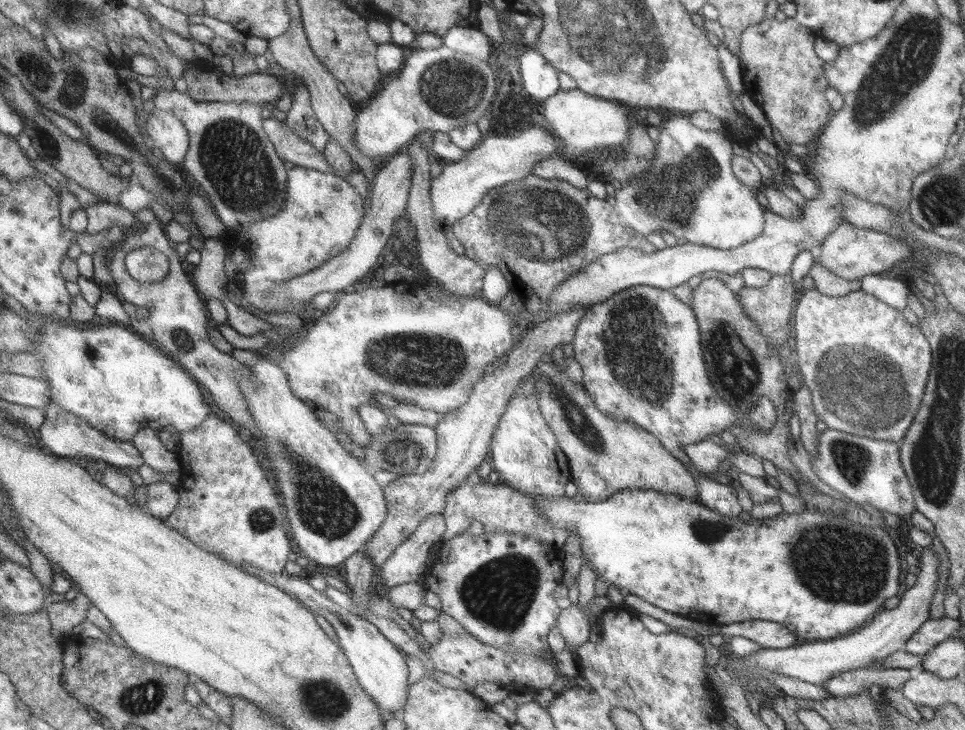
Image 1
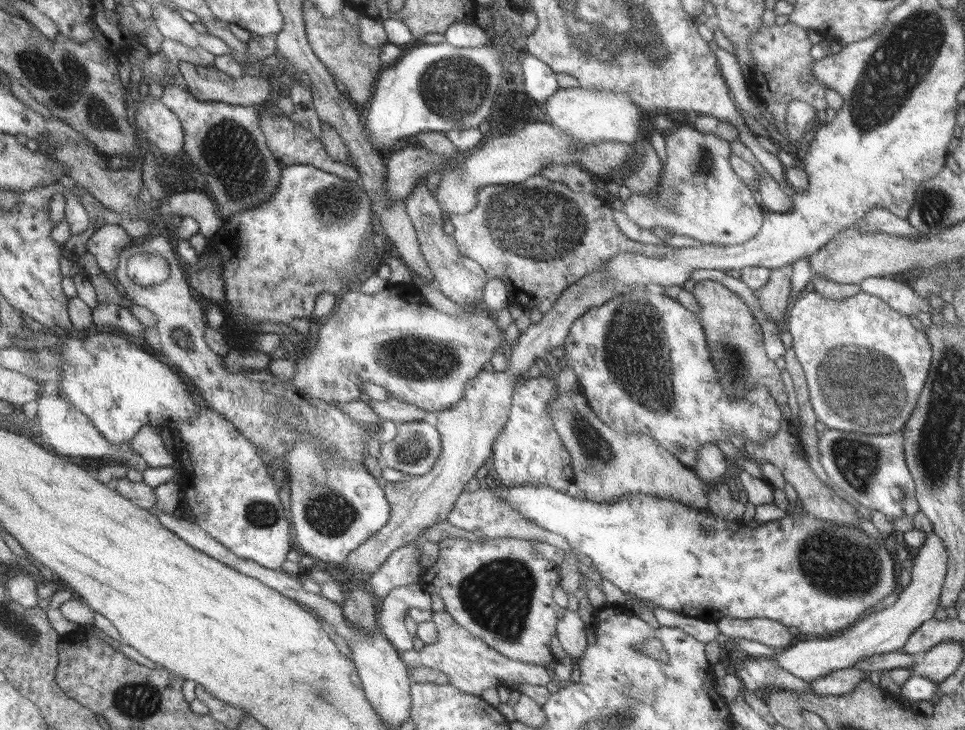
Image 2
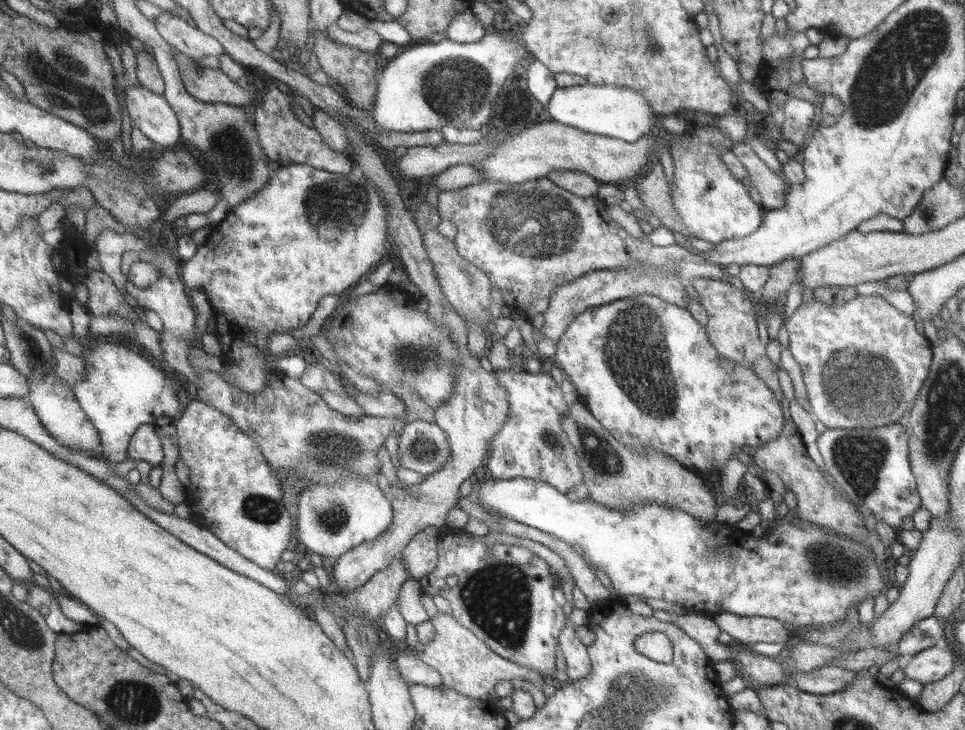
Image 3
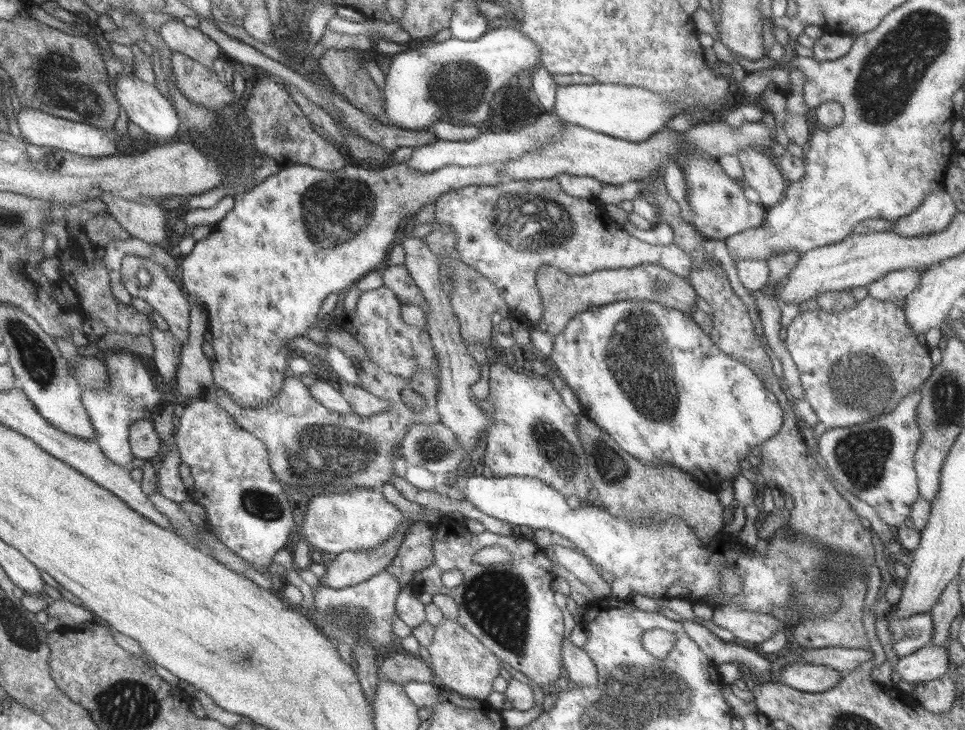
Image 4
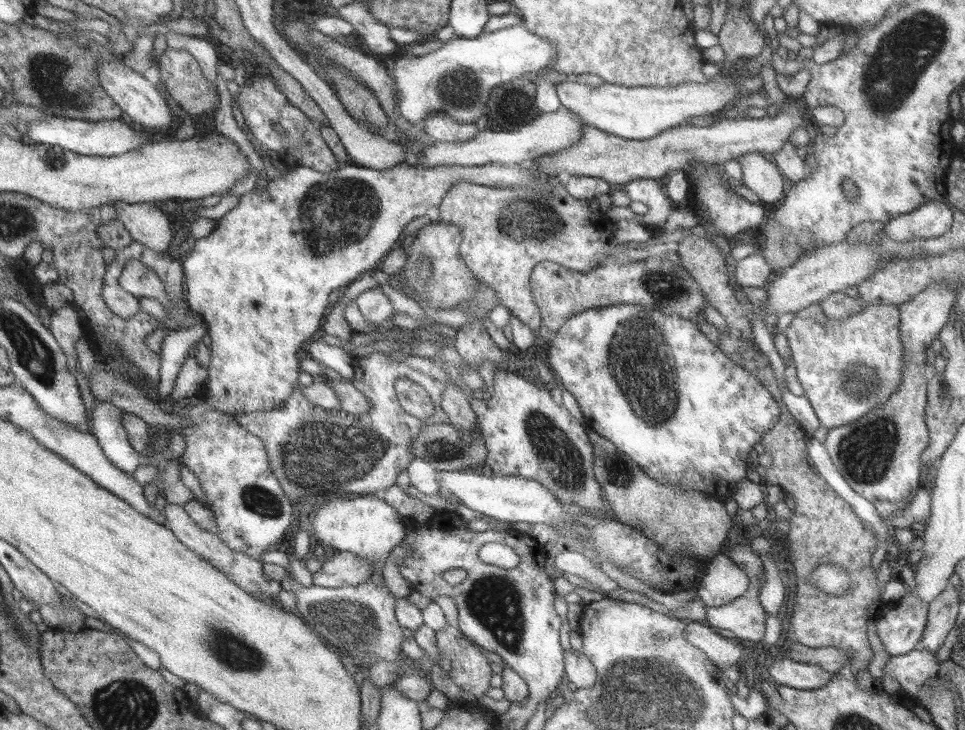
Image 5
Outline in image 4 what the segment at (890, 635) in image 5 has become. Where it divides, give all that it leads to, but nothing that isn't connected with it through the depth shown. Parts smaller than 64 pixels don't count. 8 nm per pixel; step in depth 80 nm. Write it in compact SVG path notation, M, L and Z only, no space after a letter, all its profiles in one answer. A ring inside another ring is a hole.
M929 612L894 617L887 622L892 648L899 657L905 657L932 644L933 620Z

